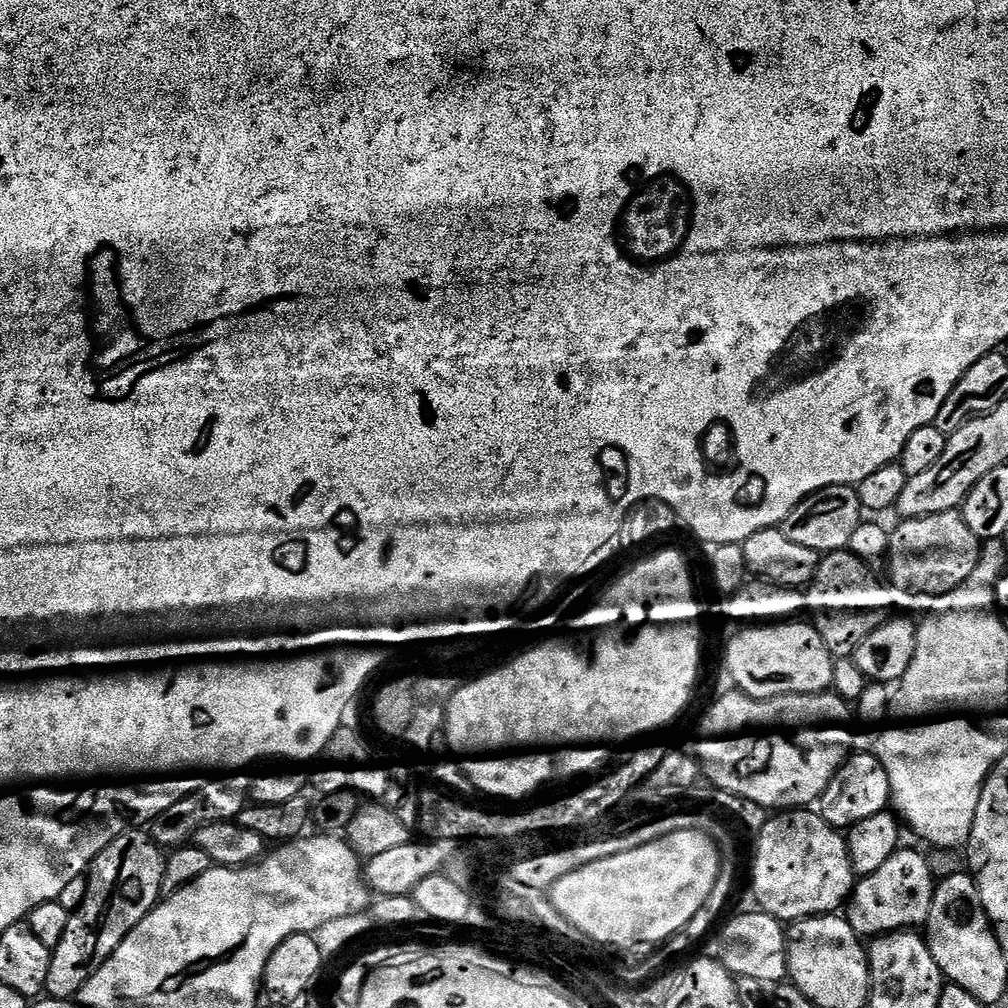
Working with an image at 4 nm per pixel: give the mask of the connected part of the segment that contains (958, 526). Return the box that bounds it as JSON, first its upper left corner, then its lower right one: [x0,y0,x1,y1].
[886,511,982,598]

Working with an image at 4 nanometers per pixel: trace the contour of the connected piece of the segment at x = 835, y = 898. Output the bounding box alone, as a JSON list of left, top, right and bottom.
[752,810,858,922]

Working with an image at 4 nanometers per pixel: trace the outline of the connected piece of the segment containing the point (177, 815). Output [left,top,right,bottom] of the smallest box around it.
[150,770,252,850]

